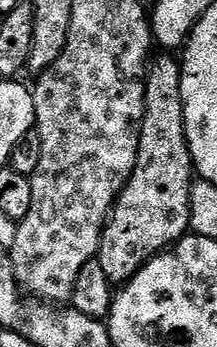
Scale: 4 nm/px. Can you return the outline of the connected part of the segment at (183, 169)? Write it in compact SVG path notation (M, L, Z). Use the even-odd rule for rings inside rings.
M159 55L150 62L147 71L147 111L143 116L143 127L139 136L139 155L137 167L127 181L126 187L119 192L115 208L103 227L103 238L99 244L98 261L105 275L109 275L112 286L122 287L133 279L145 263L149 263L158 253L171 248L175 242L188 236L191 228L191 187L196 180L195 165L191 161L191 152L185 131L185 107L181 99L180 62L174 56Z

